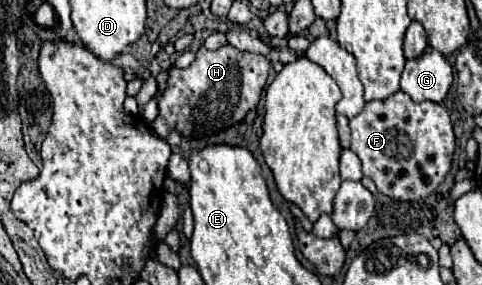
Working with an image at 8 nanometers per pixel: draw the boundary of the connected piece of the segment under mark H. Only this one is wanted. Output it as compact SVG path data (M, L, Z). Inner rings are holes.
M229 43L217 51L201 47L187 69L171 69L167 91L159 97L159 117L151 125L155 135L165 139L171 129L177 129L185 137L197 137L239 123L249 109L257 107L269 67L271 63L267 57L239 51Z

